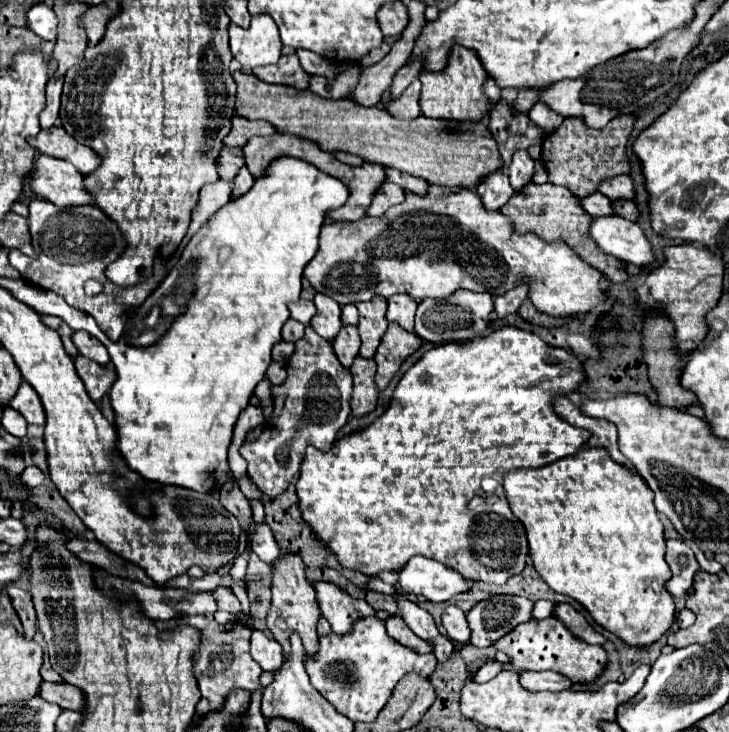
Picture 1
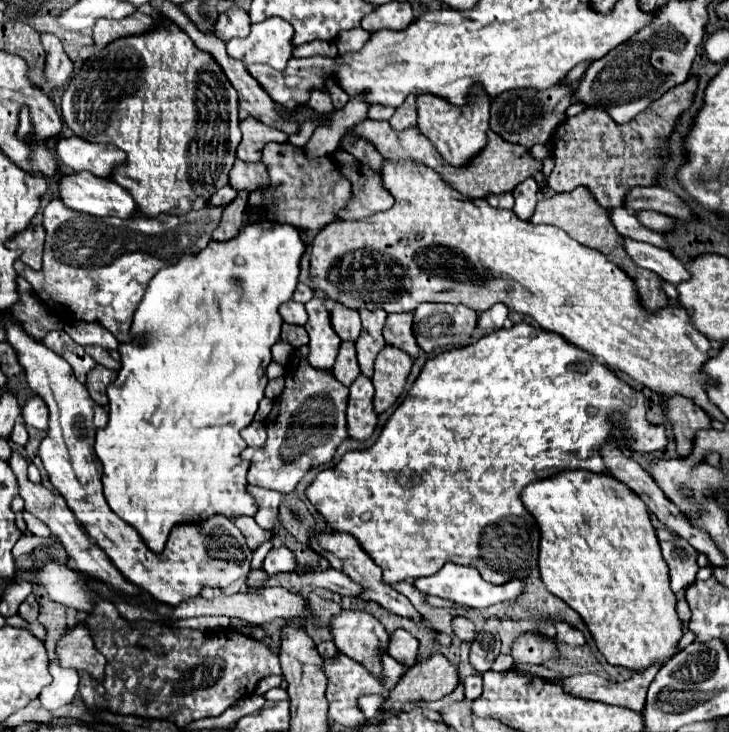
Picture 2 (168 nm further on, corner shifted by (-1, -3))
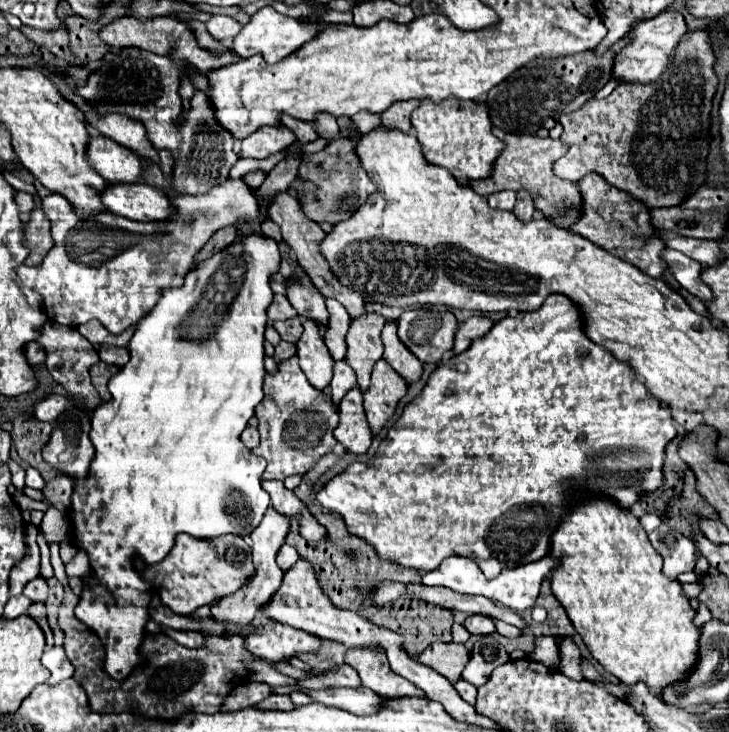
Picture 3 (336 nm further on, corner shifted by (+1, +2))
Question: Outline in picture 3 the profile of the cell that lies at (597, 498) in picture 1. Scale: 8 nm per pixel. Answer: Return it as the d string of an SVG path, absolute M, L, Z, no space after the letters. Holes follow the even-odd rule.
M595 497L591 501L583 501L581 505L577 505L563 521L561 525L557 527L557 531L553 533L551 537L553 541L553 557L559 557L561 559L561 567L555 569L551 573L551 589L553 589L553 595L557 597L557 601L563 605L563 609L567 611L567 617L571 619L575 631L581 635L583 643L587 645L587 649L591 651L591 655L603 665L603 669L611 675L615 675L621 683L625 683L627 687L633 687L635 683L639 681L645 681L645 685L649 687L649 691L655 695L655 697L661 697L663 695L663 689L669 687L669 685L679 685L683 683L695 663L697 663L697 643L699 643L699 637L701 637L701 629L693 623L693 617L695 617L695 611L691 609L689 605L689 599L687 595L683 593L681 589L681 583L677 579L669 579L667 575L663 575L661 571L661 555L657 555L657 551L653 549L653 545L649 545L649 539L647 539L647 533L645 529L641 527L639 519L631 513L631 511L623 511L621 507L617 507L615 503L611 503L609 499L603 499L603 497Z

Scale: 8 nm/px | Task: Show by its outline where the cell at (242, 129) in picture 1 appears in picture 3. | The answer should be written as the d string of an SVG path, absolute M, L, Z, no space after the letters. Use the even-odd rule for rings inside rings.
M261 127L243 139L241 155L251 159L265 159L277 151L287 149L295 141L297 137L287 127Z

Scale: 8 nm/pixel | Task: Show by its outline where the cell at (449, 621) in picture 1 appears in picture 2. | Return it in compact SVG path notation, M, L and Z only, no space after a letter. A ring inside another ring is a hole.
M455 616L453 618L453 632L463 642L471 642L475 638L475 626L473 626L473 622L469 618L463 618L463 616Z

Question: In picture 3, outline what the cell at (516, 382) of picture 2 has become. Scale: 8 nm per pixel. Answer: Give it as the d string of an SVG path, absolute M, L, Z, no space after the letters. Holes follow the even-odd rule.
M555 293L555 295L549 295L545 303L535 311L523 311L513 319L505 317L497 321L491 327L491 331L481 339L475 339L465 353L451 357L449 361L439 365L431 373L423 393L411 405L405 407L399 421L393 425L393 437L383 439L377 455L373 455L367 463L353 463L343 473L333 477L323 487L323 491L317 493L317 501L323 507L339 513L349 533L373 545L383 559L397 561L399 565L411 567L411 569L433 571L443 559L451 555L461 555L461 557L473 559L481 567L483 575L487 579L493 579L503 569L533 563L549 555L551 535L555 527L561 525L561 519L577 503L589 497L601 495L611 499L623 509L631 509L631 505L637 503L645 493L653 493L661 489L661 483L663 483L661 467L663 467L665 447L675 435L677 431L673 427L669 405L661 403L647 391L647 387L637 379L635 371L627 361L613 357L605 347L593 343L585 335L585 319L581 315L581 307L569 297Z

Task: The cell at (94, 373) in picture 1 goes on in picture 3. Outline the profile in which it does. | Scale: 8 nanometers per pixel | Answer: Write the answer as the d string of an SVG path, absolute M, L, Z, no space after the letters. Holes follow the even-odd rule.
M99 361L99 363L91 369L93 385L95 385L95 389L97 389L97 393L99 393L99 397L101 397L103 401L109 401L109 399L111 399L109 389L107 389L107 383L109 383L109 379L111 379L117 371L119 371L117 365L109 365L109 363L103 363L103 361Z

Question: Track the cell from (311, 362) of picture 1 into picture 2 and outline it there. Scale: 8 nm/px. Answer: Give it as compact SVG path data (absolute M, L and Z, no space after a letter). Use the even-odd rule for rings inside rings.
M307 346L299 348L285 372L285 390L273 402L271 416L265 420L267 442L261 448L241 452L251 462L247 480L253 486L289 494L297 482L313 468L331 462L337 446L347 438L347 396L349 388L335 380L333 372L319 372L307 364Z

